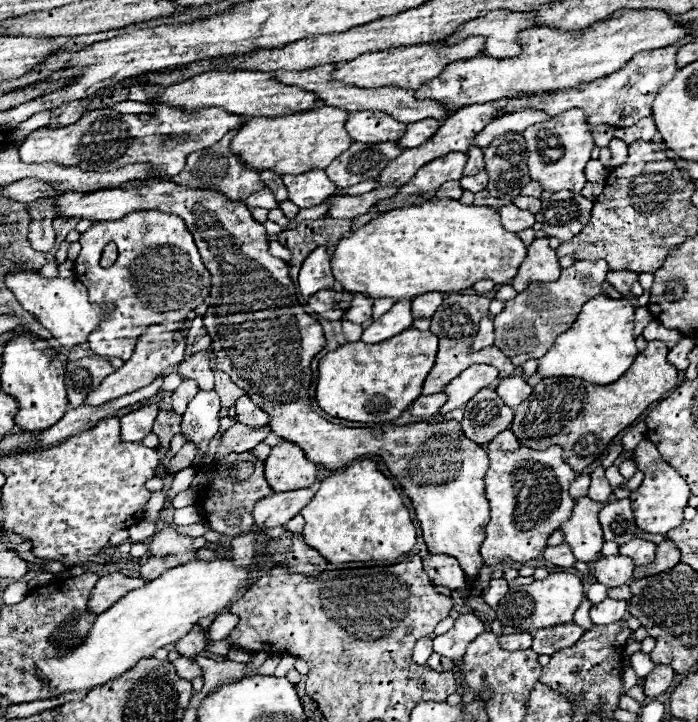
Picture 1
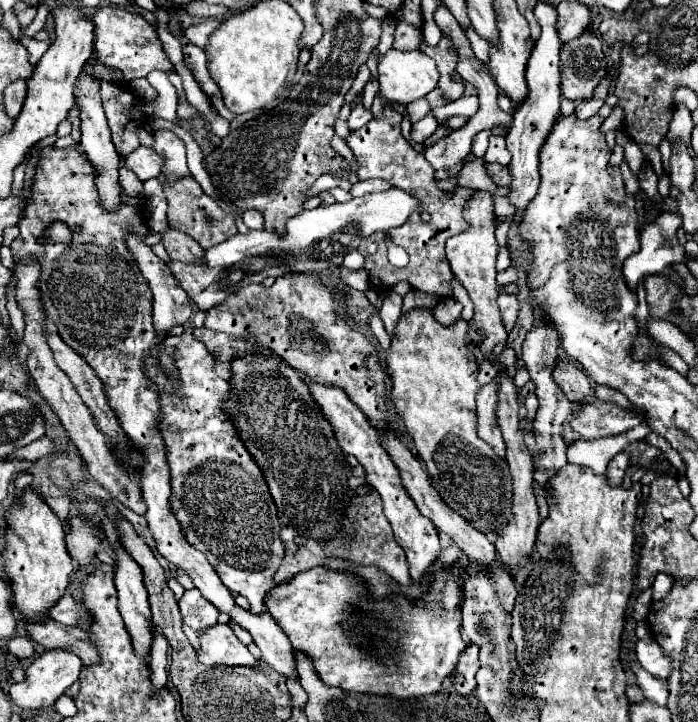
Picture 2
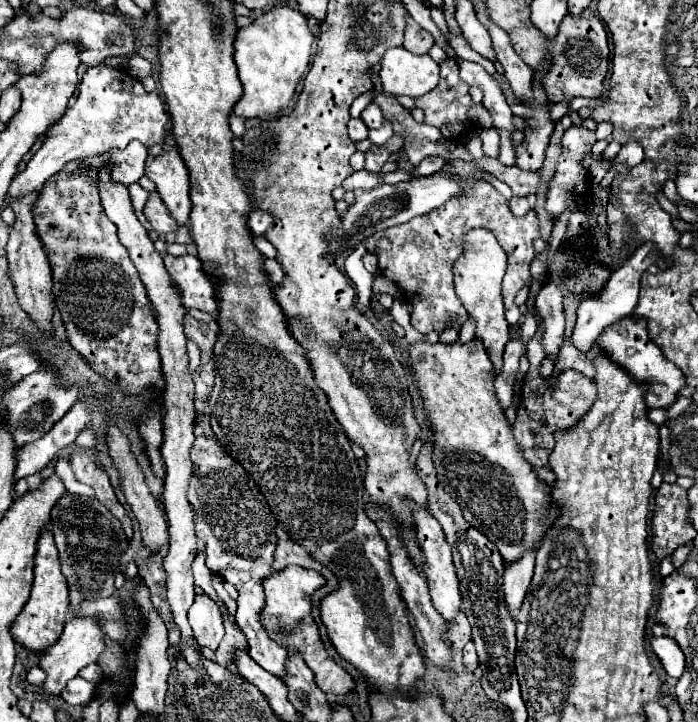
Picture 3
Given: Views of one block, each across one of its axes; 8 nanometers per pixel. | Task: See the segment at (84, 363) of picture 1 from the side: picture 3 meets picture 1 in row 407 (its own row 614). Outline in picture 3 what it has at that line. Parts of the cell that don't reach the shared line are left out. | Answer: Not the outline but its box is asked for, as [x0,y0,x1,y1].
[48,494,130,616]

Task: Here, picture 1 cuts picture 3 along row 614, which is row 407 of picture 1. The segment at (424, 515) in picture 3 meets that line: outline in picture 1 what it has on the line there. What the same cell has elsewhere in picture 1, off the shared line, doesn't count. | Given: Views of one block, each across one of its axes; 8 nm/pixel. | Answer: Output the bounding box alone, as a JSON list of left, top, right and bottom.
[440,364,498,414]

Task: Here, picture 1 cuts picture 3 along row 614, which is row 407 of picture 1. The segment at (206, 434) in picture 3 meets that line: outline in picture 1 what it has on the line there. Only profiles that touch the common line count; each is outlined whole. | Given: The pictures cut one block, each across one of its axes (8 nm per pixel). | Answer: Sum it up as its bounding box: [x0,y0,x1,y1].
[236,396,270,428]

